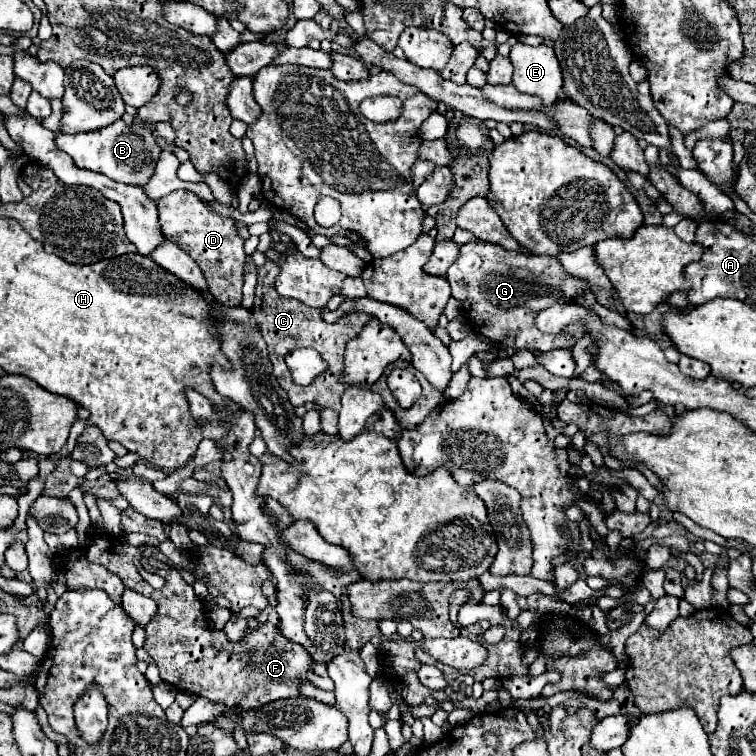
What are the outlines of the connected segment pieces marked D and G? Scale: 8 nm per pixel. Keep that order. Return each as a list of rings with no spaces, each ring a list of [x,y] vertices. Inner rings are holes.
[[[172,191],[170,195],[156,201],[158,221],[166,237],[178,243],[202,269],[210,293],[230,307],[238,307],[242,301],[242,273],[244,273],[244,239],[236,233],[232,217],[214,213],[208,203],[204,203],[192,191]]]
[[[476,241],[460,247],[460,255],[454,265],[450,265],[446,279],[452,287],[452,297],[456,297],[468,313],[472,329],[488,337],[492,343],[512,349],[534,347],[550,351],[573,347],[582,338],[578,325],[572,327],[576,332],[568,331],[558,336],[546,335],[534,327],[538,311],[554,305],[558,299],[572,301],[576,293],[588,289],[584,281],[568,275],[556,257],[506,251],[500,245]]]

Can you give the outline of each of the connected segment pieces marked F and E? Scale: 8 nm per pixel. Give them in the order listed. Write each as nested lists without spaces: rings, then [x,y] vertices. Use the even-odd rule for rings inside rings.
[[[94,533],[86,549],[88,559],[104,565],[116,573],[126,587],[152,597],[158,603],[154,621],[146,625],[146,643],[144,649],[154,659],[160,669],[160,677],[188,693],[206,697],[212,703],[224,703],[226,707],[240,705],[242,709],[258,709],[270,701],[282,697],[298,697],[298,685],[308,681],[308,673],[314,671],[314,661],[306,649],[286,639],[282,631],[270,621],[262,623],[258,629],[248,629],[242,641],[232,643],[224,631],[214,631],[206,619],[206,607],[202,599],[196,597],[192,585],[188,585],[176,567],[170,567],[166,573],[166,583],[162,589],[150,587],[142,579],[134,559],[138,551],[158,553],[158,547],[132,547],[112,535]]]
[[[516,43],[512,45],[510,61],[514,65],[512,83],[518,91],[542,99],[544,107],[552,107],[560,99],[564,81],[552,47],[544,43],[538,47]]]

